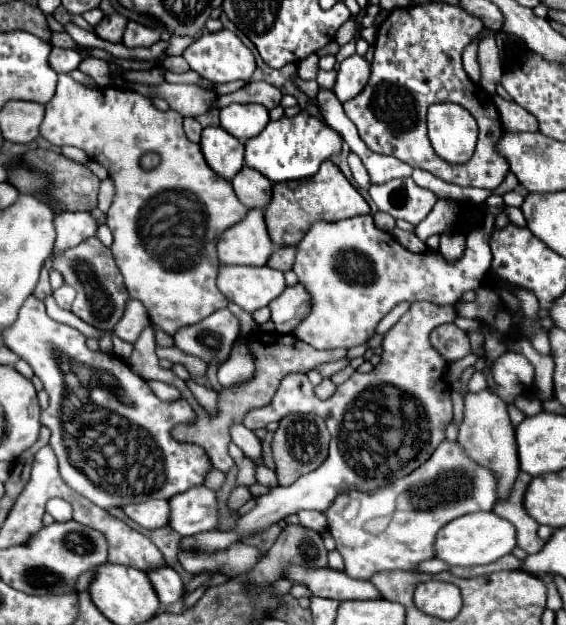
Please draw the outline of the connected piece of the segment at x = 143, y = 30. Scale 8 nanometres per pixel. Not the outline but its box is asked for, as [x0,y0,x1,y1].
[123,21,159,47]

